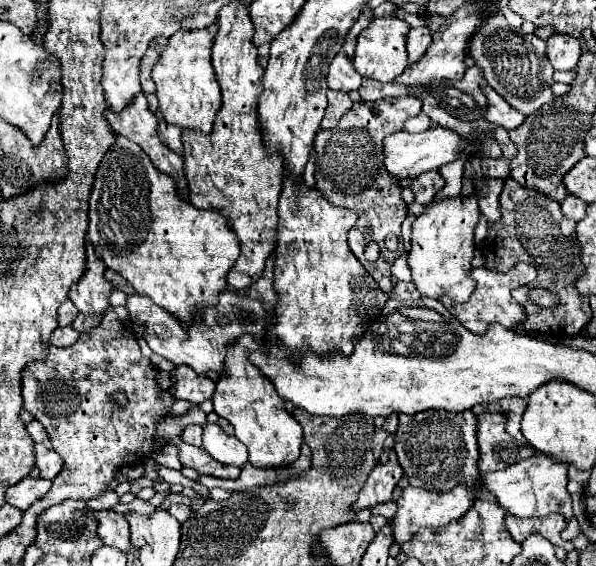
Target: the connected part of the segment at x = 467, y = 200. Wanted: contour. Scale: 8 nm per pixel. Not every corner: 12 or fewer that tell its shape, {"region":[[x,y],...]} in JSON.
{"region":[[477,195],[433,199],[407,265],[425,297],[465,303]]}

